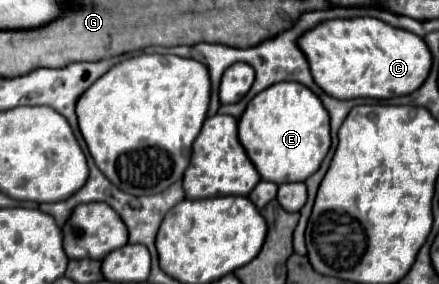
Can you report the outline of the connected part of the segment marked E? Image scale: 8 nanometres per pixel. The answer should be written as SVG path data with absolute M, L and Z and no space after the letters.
M278 82L252 98L238 120L238 138L264 180L274 184L304 182L320 168L332 144L330 116L320 98L306 86Z

